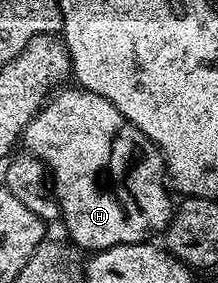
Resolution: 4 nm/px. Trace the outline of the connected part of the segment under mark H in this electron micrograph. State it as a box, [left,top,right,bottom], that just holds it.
[21,86,173,250]

